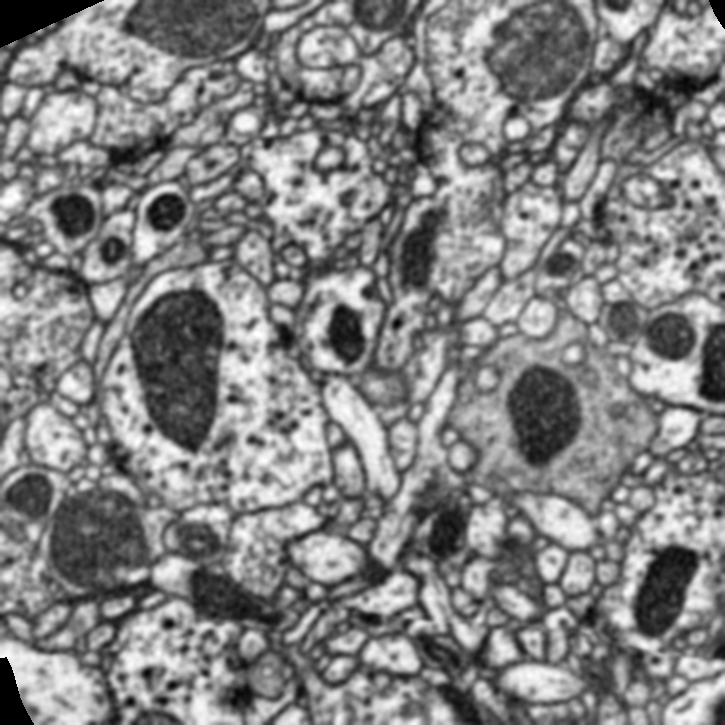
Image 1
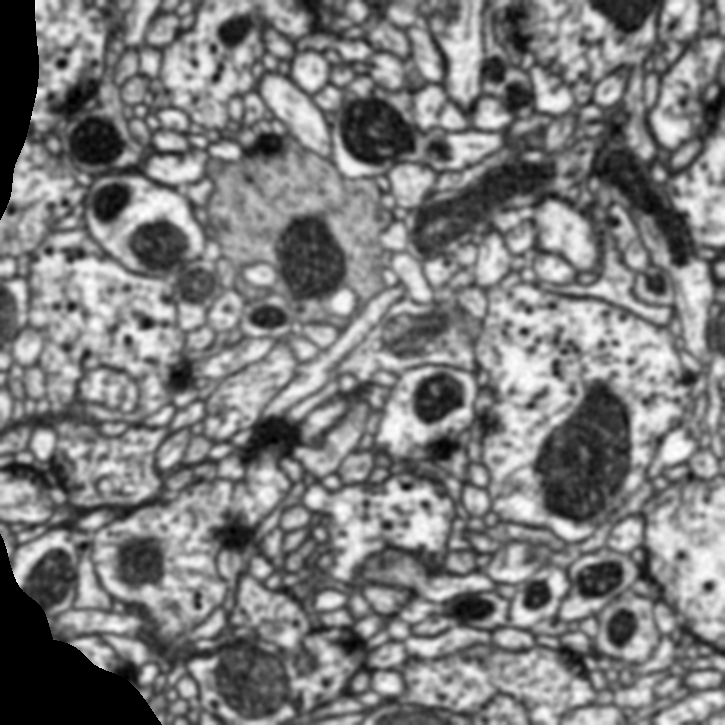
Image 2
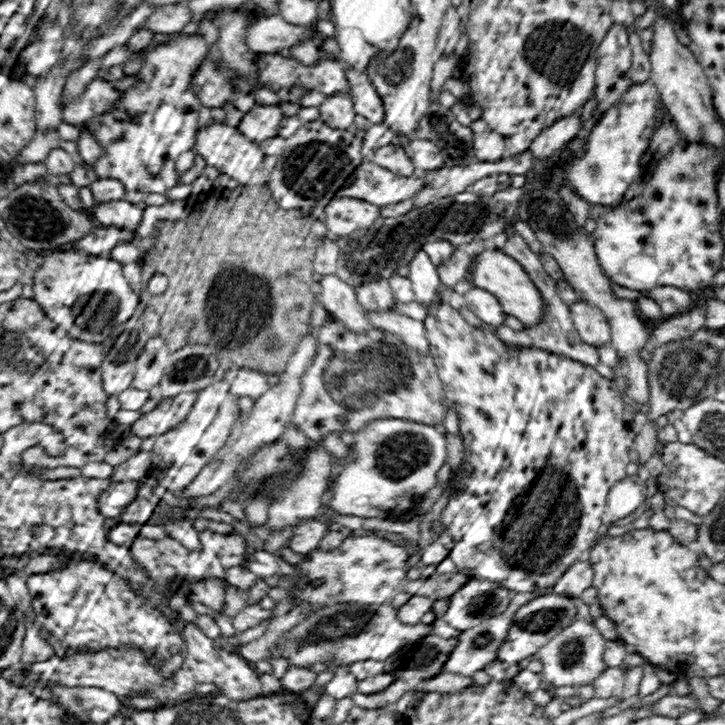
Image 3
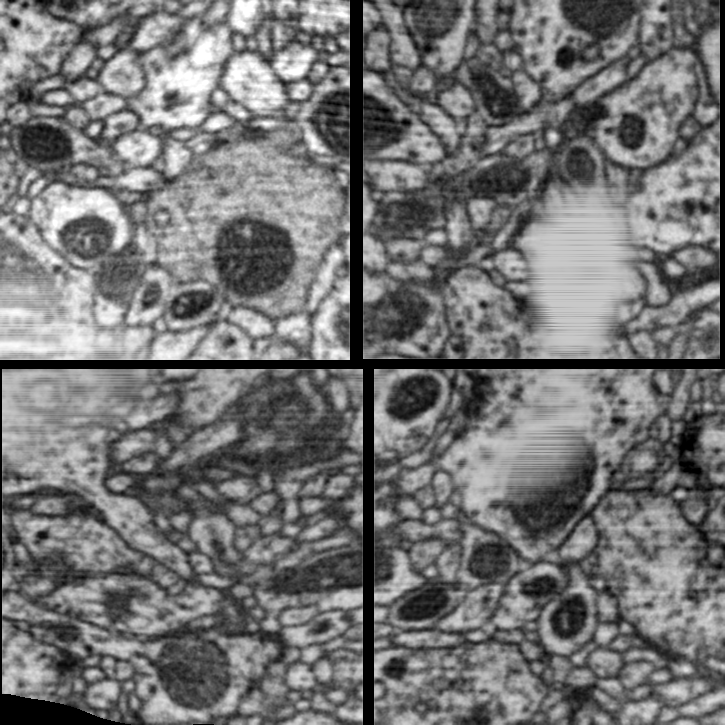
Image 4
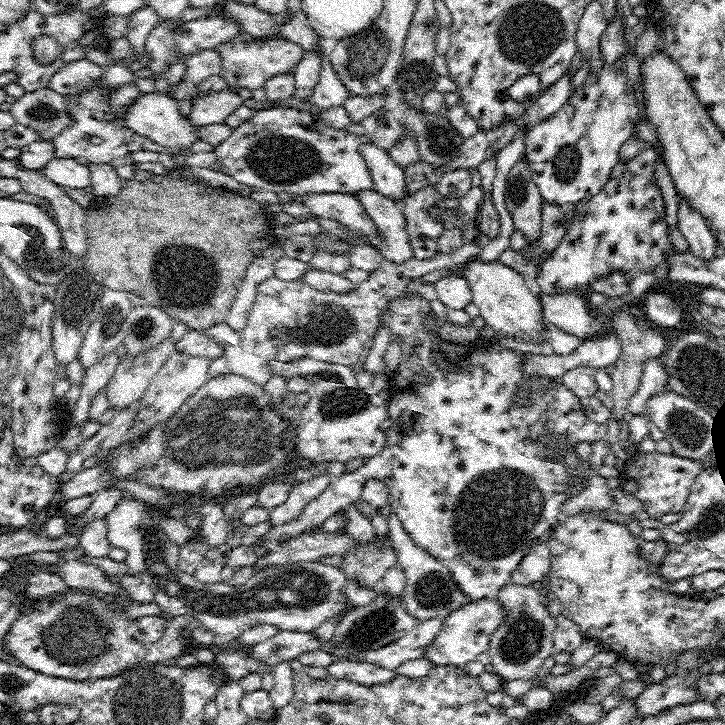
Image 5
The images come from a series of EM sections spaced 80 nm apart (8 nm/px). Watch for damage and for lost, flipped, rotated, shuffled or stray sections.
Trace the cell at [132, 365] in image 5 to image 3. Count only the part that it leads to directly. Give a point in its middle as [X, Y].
[169, 413]

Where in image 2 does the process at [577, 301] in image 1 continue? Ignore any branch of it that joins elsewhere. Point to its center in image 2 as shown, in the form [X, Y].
[225, 312]

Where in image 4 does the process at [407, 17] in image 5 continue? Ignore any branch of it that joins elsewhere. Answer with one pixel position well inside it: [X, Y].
[440, 26]

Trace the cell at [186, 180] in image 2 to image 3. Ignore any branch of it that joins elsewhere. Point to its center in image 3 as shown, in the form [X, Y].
[103, 240]

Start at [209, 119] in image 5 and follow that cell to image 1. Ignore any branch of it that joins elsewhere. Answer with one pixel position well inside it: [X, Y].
[579, 576]

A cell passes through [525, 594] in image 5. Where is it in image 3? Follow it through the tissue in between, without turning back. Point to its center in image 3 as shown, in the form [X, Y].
[573, 656]

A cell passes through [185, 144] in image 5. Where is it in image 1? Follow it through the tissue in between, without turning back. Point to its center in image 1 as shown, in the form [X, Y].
[574, 528]

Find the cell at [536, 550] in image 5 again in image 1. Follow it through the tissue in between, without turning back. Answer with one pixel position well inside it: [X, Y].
[105, 300]

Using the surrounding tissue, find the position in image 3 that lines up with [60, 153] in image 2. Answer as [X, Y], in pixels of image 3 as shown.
[0, 231]

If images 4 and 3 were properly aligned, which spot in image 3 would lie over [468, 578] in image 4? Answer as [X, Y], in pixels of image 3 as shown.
[461, 619]

